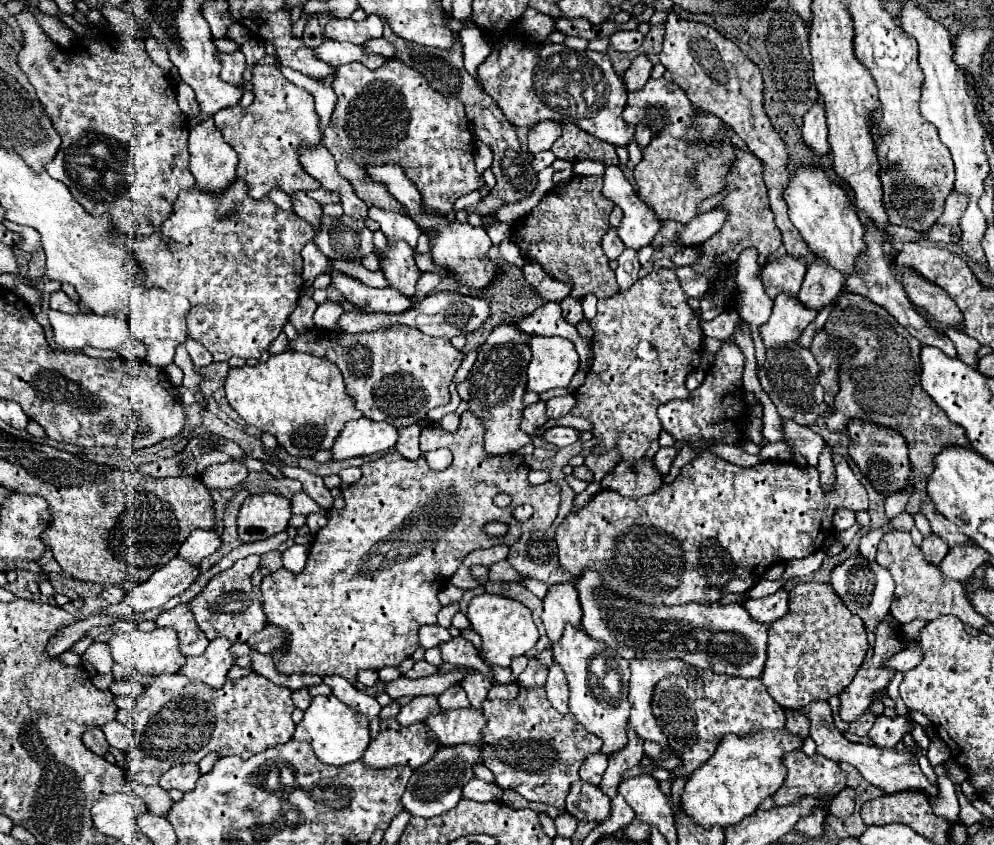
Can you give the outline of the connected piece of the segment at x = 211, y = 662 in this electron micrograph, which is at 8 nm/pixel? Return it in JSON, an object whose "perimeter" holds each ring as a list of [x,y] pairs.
{"perimeter":[[[224,638],[210,640],[206,652],[200,656],[188,656],[186,666],[180,672],[190,680],[200,680],[212,688],[222,688],[228,670],[236,664],[236,656],[230,652],[232,644],[232,640]]]}

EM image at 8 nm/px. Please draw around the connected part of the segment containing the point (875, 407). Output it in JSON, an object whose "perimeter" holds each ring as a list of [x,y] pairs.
{"perimeter":[[[844,292],[840,298],[838,298],[838,304],[834,306],[834,310],[832,310],[832,314],[830,314],[830,318],[828,318],[828,322],[826,322],[826,326],[824,326],[824,330],[830,334],[830,336],[838,336],[838,338],[844,338],[844,340],[848,340],[848,342],[852,342],[856,348],[858,348],[858,352],[854,354],[854,358],[852,360],[848,360],[848,362],[844,362],[842,364],[842,368],[840,368],[840,392],[838,392],[838,396],[836,396],[836,400],[834,400],[834,412],[830,412],[828,416],[826,416],[826,428],[828,430],[832,430],[832,432],[844,432],[846,430],[846,424],[852,420],[852,418],[860,418],[860,420],[868,420],[868,422],[874,422],[874,424],[882,424],[882,426],[888,426],[888,428],[894,428],[894,430],[898,430],[906,440],[908,440],[908,448],[910,448],[910,466],[912,466],[912,472],[916,474],[916,476],[920,476],[920,478],[924,478],[924,480],[928,480],[928,476],[932,474],[932,460],[934,460],[934,456],[936,454],[940,454],[944,448],[948,448],[948,446],[968,446],[968,448],[972,448],[970,444],[968,444],[968,438],[964,436],[964,428],[960,428],[956,422],[952,422],[952,420],[948,420],[948,416],[944,416],[944,412],[936,406],[936,402],[932,400],[932,398],[928,398],[928,394],[922,390],[922,386],[920,386],[920,382],[918,382],[918,370],[920,370],[920,348],[922,348],[922,344],[920,344],[920,340],[916,340],[914,336],[910,336],[910,332],[906,330],[906,328],[902,328],[898,322],[896,322],[896,318],[892,316],[892,314],[888,314],[882,306],[878,306],[878,304],[874,304],[874,302],[870,302],[868,298],[864,298],[864,296],[858,296],[858,294],[848,294],[848,292]]]}

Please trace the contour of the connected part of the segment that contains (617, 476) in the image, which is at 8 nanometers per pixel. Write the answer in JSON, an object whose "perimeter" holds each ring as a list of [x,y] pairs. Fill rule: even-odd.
{"perimeter":[[[652,458],[624,460],[600,482],[602,488],[614,490],[628,498],[652,494],[662,484],[664,484],[664,476],[654,468]]]}

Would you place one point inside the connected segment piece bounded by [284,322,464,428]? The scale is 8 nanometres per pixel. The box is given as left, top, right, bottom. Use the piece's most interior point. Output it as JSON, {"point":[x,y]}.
{"point":[397,374]}

